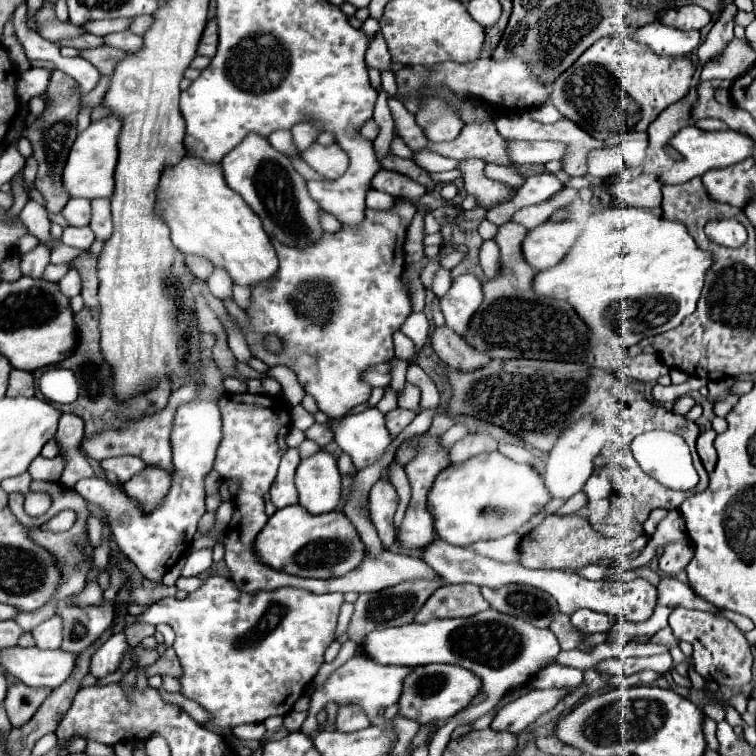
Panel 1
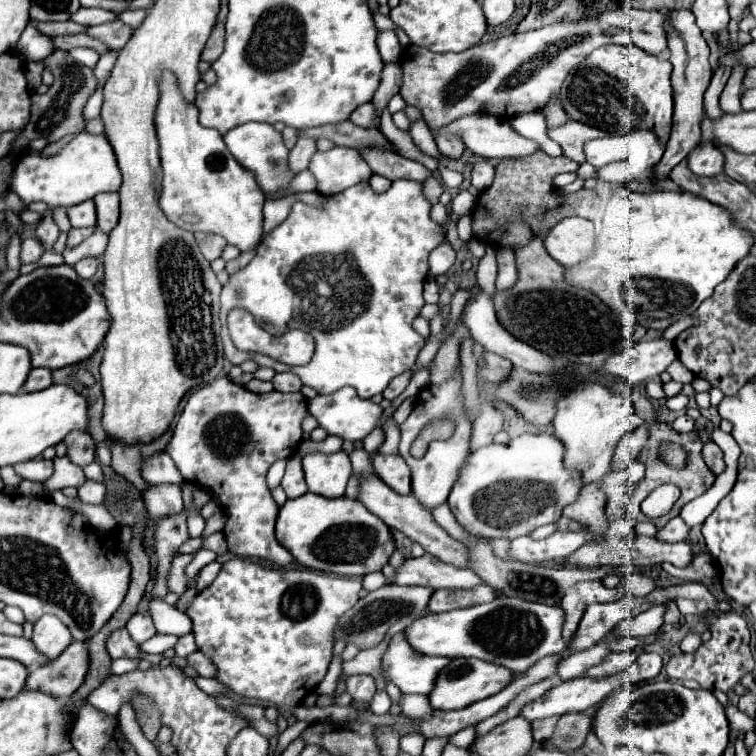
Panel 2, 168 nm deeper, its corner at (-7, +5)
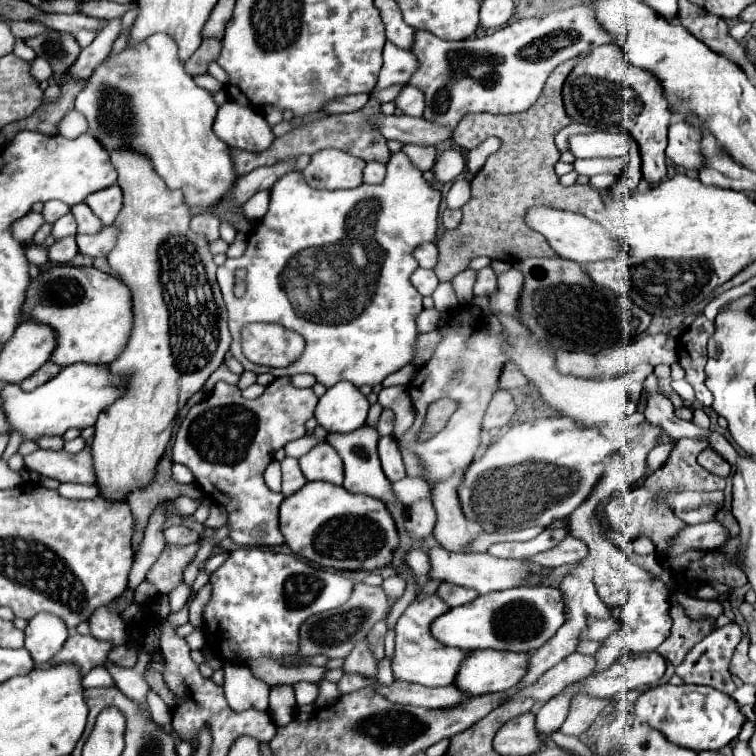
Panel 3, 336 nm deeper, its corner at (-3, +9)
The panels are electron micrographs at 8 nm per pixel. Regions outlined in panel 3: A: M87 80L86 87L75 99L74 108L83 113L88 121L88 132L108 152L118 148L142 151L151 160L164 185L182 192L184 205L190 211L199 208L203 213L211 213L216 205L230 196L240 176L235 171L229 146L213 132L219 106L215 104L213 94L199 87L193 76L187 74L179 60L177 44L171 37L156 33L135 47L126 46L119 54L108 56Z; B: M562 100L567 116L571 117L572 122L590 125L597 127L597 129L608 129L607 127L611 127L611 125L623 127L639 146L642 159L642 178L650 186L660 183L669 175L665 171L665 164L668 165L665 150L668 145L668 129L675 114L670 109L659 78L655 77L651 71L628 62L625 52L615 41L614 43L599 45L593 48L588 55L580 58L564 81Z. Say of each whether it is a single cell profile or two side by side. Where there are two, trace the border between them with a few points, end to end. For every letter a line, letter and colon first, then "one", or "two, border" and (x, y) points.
A: one
B: one

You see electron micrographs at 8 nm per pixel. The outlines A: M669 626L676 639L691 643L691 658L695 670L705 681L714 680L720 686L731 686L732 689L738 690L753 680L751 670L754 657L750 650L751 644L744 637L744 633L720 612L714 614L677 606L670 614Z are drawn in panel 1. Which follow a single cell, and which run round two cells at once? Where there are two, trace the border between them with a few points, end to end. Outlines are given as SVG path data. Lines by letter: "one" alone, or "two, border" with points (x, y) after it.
A: one

